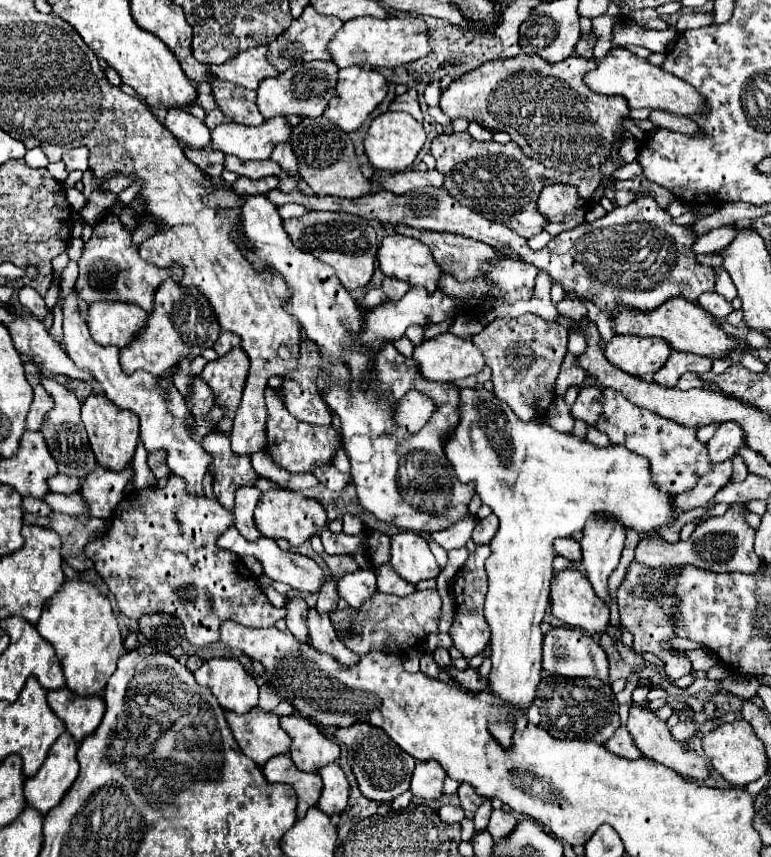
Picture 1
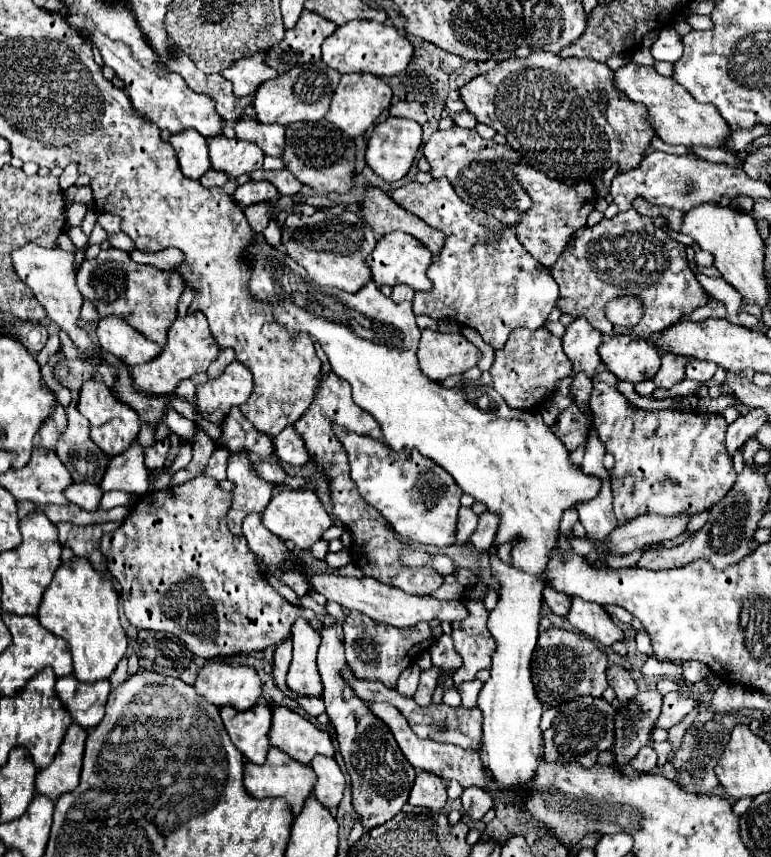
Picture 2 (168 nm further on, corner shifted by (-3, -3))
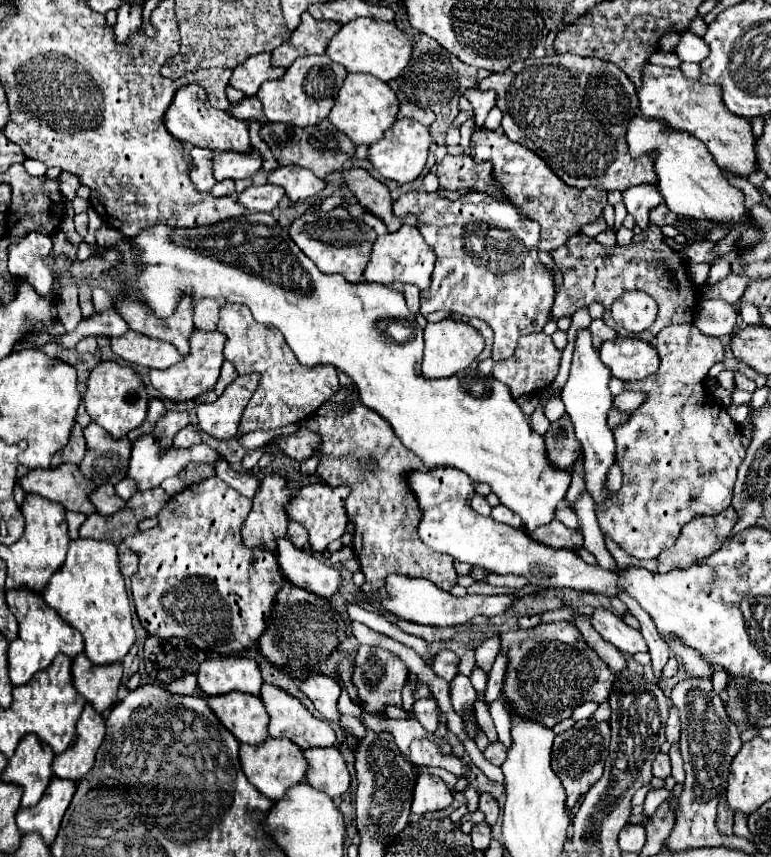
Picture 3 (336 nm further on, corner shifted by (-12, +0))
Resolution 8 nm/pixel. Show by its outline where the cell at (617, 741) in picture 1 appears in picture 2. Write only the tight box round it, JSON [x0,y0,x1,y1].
[630,746,656,772]

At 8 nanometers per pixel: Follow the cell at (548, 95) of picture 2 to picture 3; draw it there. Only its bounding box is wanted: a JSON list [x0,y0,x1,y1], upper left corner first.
[479,55,657,191]

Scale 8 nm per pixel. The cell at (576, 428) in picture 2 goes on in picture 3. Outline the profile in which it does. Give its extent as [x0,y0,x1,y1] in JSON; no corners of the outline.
[545,415,579,469]

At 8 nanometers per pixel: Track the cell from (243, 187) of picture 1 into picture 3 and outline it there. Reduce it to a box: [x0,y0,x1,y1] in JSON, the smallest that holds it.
[239,185,285,213]

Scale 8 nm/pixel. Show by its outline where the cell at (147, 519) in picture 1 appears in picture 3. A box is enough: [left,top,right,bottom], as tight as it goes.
[125,477,281,657]

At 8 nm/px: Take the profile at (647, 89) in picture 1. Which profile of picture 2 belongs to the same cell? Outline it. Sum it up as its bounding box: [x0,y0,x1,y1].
[612,62,730,146]

